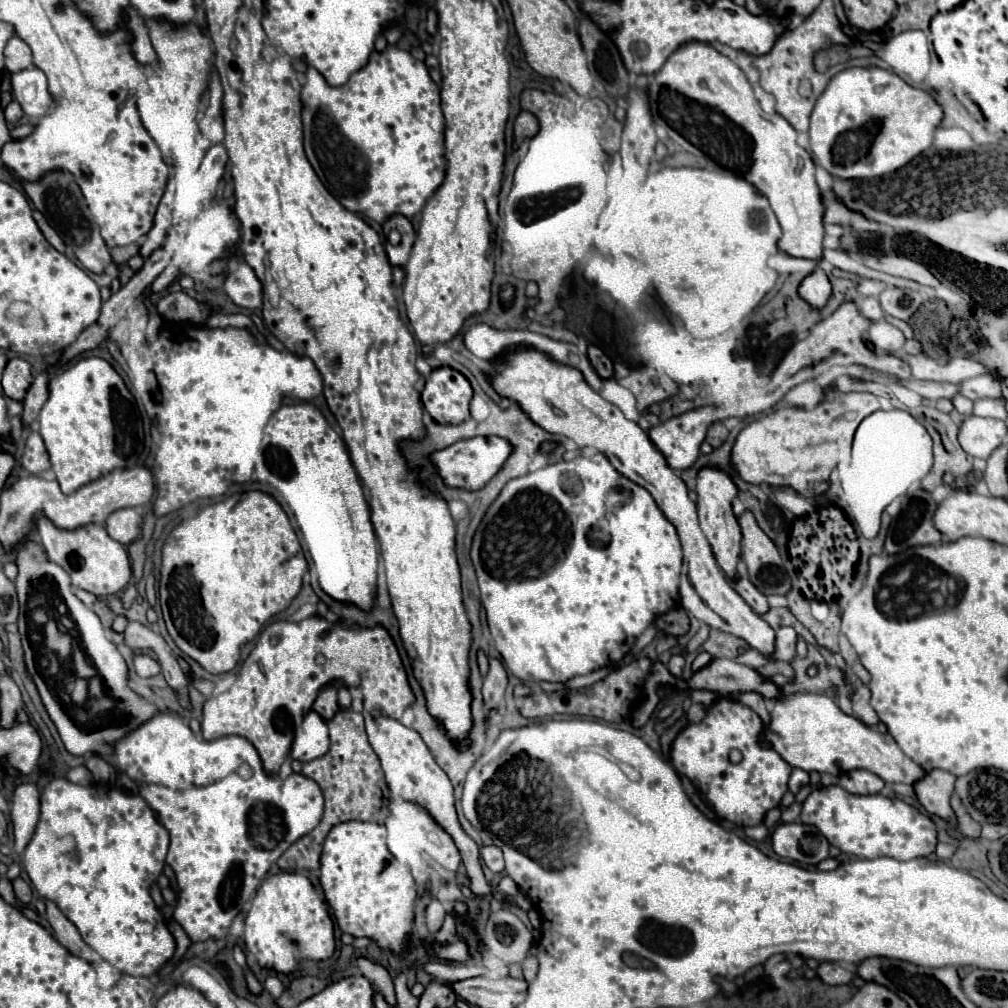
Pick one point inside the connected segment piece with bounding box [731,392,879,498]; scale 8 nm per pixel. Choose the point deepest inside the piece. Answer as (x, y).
(790, 447)

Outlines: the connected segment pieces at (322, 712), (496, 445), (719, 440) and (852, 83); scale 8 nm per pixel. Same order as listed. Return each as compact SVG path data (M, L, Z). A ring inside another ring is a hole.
M325 686L319 694L317 694L317 700L313 704L313 710L325 720L329 722L335 712L339 710L339 704L337 704L337 688L335 686Z
M475 436L457 440L455 444L435 450L429 454L429 460L435 464L441 480L449 488L463 488L475 492L477 488L483 488L505 464L505 460L513 454L513 444L501 436Z
M715 422L715 424L711 424L711 428L709 428L709 432L707 432L707 442L713 446L713 448L719 448L725 440L727 440L727 428L725 428L725 424L723 422Z
M849 68L835 74L819 96L811 114L809 146L817 166L839 180L877 178L927 150L941 118L943 110L933 94L909 86L895 72Z

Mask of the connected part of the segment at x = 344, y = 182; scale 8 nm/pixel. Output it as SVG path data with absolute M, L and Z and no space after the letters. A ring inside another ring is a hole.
M387 46L383 52L371 52L365 68L353 72L347 84L329 86L315 68L307 68L303 102L305 154L325 188L351 212L373 222L385 222L391 214L413 218L445 178L443 128L439 86L429 78L427 66L409 52Z

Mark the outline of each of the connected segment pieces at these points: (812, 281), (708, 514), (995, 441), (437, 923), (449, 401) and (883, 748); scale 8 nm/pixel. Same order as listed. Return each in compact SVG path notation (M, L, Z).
M815 268L815 272L801 282L799 294L815 308L825 306L825 302L831 296L831 284L827 280L827 274L821 268Z
M703 468L697 474L697 496L699 496L697 508L699 508L701 530L707 536L723 574L731 582L735 582L737 580L737 562L741 556L741 530L739 530L735 514L731 512L731 500L737 496L737 488L725 472L715 470L715 468Z
M967 416L959 426L959 444L973 458L987 458L1007 436L1003 420Z
M433 898L433 900L429 902L429 906L427 906L427 928L429 928L431 934L437 934L437 932L439 932L445 914L447 914L447 912L445 912L443 904L441 904L437 898Z
M441 366L429 374L421 394L425 410L439 424L461 424L469 418L473 388L463 374Z
M793 692L775 698L775 708L771 710L771 720L769 726L765 726L763 740L769 742L789 766L805 772L827 772L839 776L841 770L849 772L863 768L877 774L887 784L913 784L925 774L909 756L903 754L889 734L881 734L879 730L865 726L859 718L843 714L835 700L825 694Z

